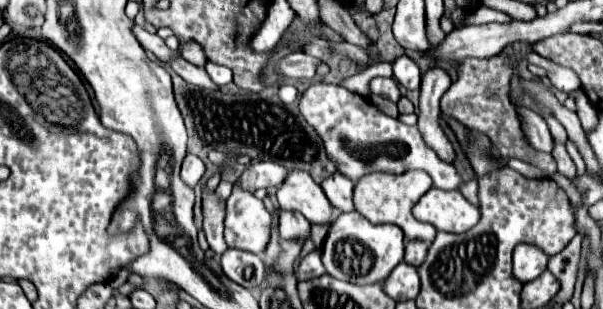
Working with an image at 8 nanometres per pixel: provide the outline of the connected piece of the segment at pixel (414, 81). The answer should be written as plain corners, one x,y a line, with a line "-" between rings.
403,55
403,57
397,57
395,63
393,63
393,77
397,79
399,85
403,85
405,89
419,89
421,85
421,73
419,73
419,67
417,63

